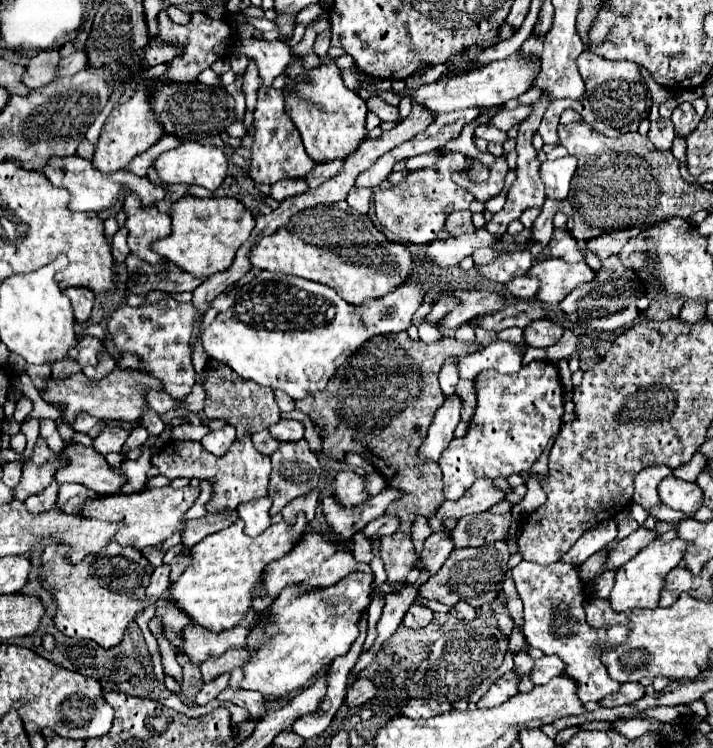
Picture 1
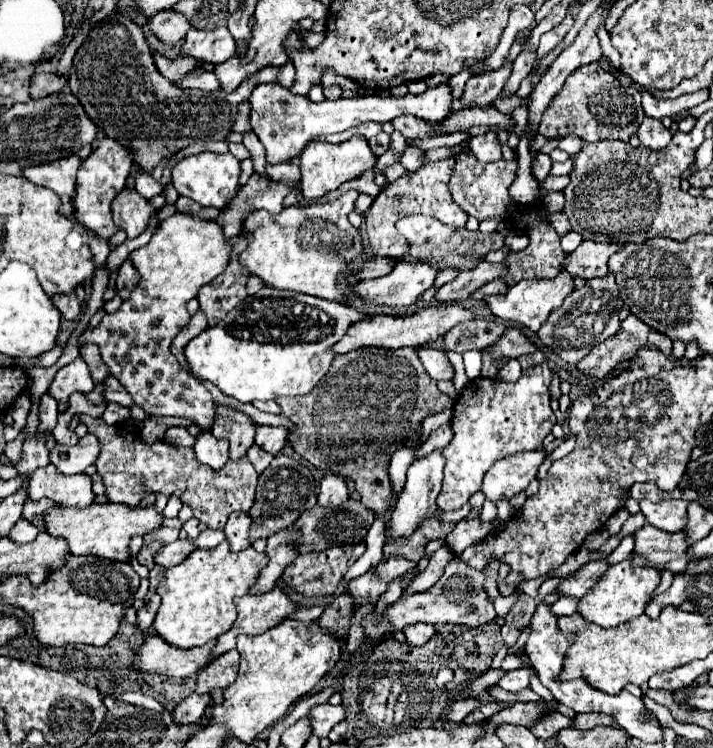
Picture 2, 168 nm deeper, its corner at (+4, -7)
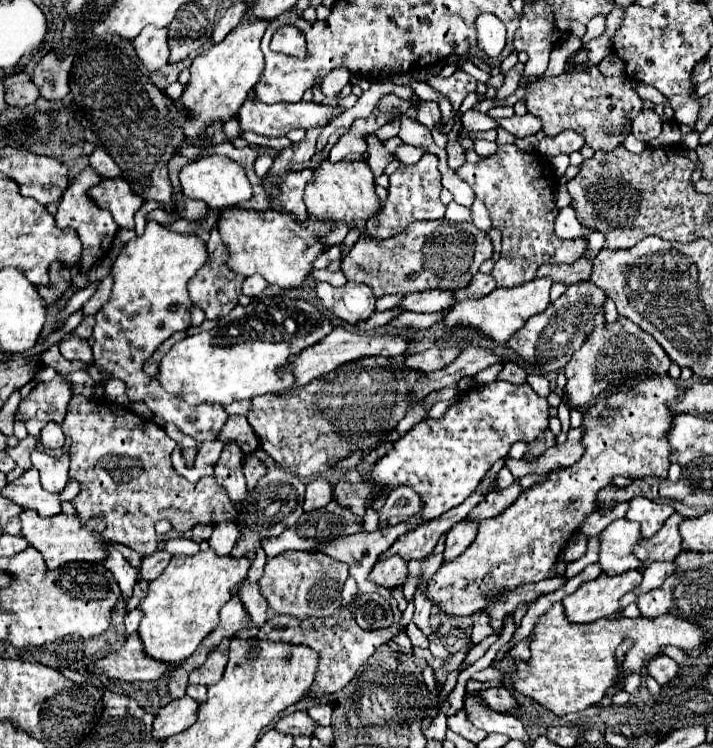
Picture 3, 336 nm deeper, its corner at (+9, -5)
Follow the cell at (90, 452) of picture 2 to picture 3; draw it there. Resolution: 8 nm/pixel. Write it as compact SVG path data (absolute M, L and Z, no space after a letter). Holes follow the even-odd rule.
M43 451L31 453L31 463L41 475L41 485L45 491L61 493L67 485L67 455L61 459L53 459Z

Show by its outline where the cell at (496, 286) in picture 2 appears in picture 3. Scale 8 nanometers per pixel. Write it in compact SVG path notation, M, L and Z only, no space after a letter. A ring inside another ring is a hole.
M477 273L471 287L465 287L463 291L455 291L455 301L461 301L461 299L473 299L473 297L485 297L487 293L491 293L495 289L495 281L491 279L491 275L483 275L483 273Z

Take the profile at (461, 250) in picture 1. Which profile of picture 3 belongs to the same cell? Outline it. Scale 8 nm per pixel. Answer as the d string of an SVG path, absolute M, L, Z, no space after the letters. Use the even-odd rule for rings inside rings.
M329 283L315 285L315 297L321 301L323 309L333 313L345 323L357 323L367 319L375 311L375 297L367 285L345 283L343 287L333 287Z

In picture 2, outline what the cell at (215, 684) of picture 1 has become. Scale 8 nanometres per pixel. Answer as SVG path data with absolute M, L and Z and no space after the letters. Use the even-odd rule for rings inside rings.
M192 693L188 695L182 703L176 705L174 709L174 719L178 723L198 723L200 717L204 715L206 707L210 705L210 695L198 695L198 693Z

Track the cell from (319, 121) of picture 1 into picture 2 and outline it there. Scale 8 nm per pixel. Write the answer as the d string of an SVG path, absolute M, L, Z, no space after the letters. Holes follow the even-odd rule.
M354 135L352 139L344 141L344 143L326 143L320 139L312 139L302 155L300 155L300 189L304 199L320 199L322 195L326 195L328 191L338 189L344 181L350 181L354 177L358 177L360 173L364 173L366 169L372 169L376 163L376 157L368 145L368 141L360 135Z

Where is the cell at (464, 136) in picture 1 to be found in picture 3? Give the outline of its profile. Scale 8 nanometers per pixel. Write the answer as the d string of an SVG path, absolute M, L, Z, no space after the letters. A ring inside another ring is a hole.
M367 135L365 141L367 141L367 153L369 153L367 165L371 167L373 175L379 177L379 175L383 175L383 169L393 161L393 155L385 151L383 141L379 141L375 135Z

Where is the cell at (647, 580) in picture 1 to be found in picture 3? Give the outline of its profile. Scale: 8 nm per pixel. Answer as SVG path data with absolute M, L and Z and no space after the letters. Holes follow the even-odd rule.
M637 569L623 575L599 575L593 581L583 583L575 593L567 595L561 603L571 623L591 623L601 617L611 617L619 609L619 599L641 583L643 575Z

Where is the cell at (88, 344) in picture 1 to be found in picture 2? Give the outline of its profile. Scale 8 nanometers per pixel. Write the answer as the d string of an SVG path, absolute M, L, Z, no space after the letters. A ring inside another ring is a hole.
M76 357L72 363L62 367L50 385L50 393L60 401L60 413L66 411L68 397L74 391L88 393L92 389L94 389L94 381L92 381L90 369L82 357Z

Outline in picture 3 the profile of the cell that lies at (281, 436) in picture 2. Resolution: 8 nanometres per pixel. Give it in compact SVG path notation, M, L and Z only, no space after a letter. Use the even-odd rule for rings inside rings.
M233 415L227 419L227 423L221 427L221 431L217 433L217 439L225 445L235 443L239 445L239 449L249 455L259 447L259 439L255 439L255 433L251 431L251 425L247 423L245 415Z

